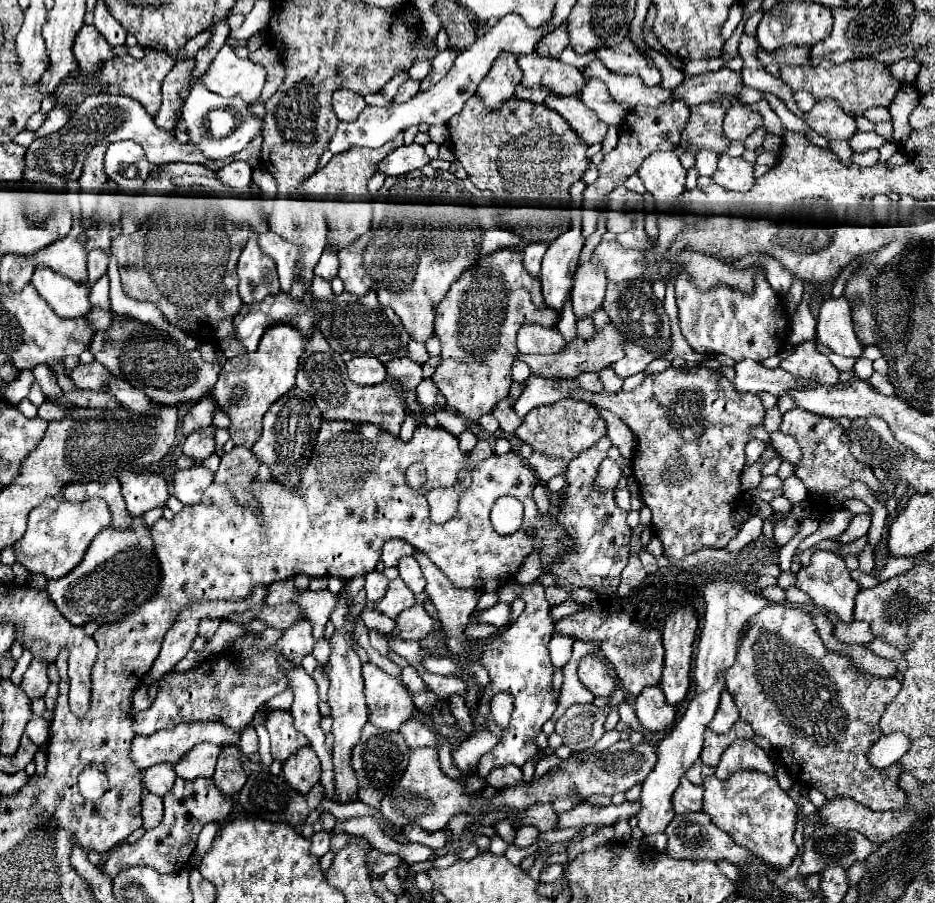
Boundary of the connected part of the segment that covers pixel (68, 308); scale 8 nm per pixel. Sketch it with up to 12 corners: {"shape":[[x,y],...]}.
{"shape":[[37,266],[31,286],[61,318],[91,310],[89,286]]}

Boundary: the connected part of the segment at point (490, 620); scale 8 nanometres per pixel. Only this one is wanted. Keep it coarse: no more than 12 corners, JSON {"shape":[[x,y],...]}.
{"shape":[[497,602],[477,616],[497,628],[511,620],[511,606]]}

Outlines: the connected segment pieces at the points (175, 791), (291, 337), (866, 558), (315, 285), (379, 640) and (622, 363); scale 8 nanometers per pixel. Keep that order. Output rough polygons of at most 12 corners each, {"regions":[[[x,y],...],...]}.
{"regions":[[[177,778],[157,828],[121,844],[101,870],[187,868],[201,828],[233,800],[211,778]],[[265,330],[229,358],[211,394],[237,446],[253,448],[263,414],[293,388],[307,336]],[[867,542],[859,554],[859,568],[873,572],[873,548]],[[316,275],[312,292],[318,300],[333,300],[330,283]],[[375,630],[369,632],[371,646],[387,656],[389,646],[385,638]],[[627,342],[625,358],[611,364],[621,378],[643,372],[667,352]]]}

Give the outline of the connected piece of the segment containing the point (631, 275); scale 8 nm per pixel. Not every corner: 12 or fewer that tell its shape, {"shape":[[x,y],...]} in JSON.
{"shape":[[601,240],[595,260],[613,282],[645,272],[643,252]]}

